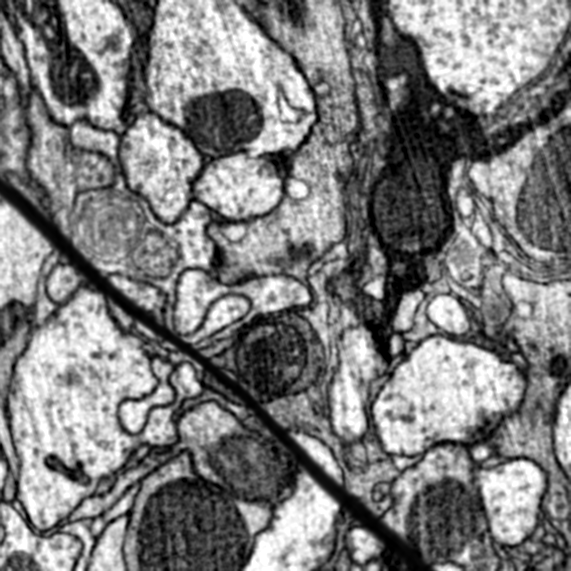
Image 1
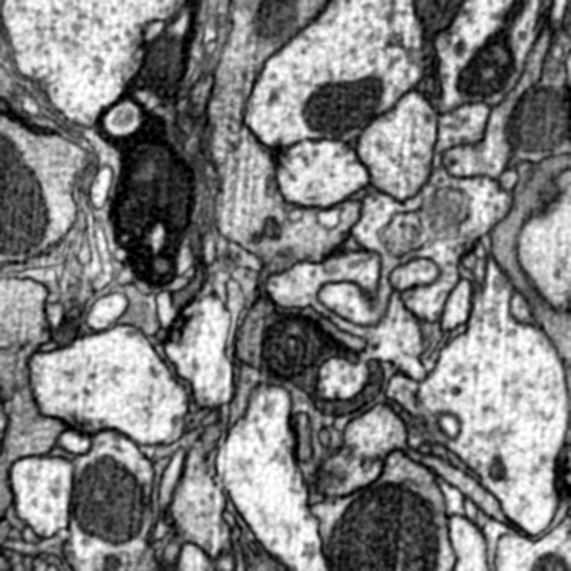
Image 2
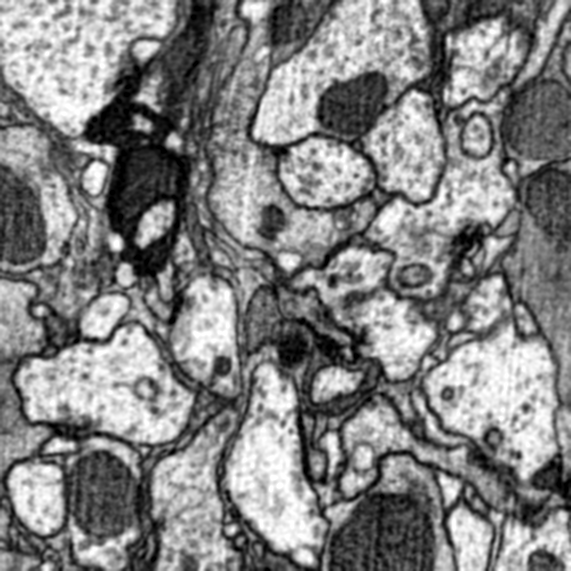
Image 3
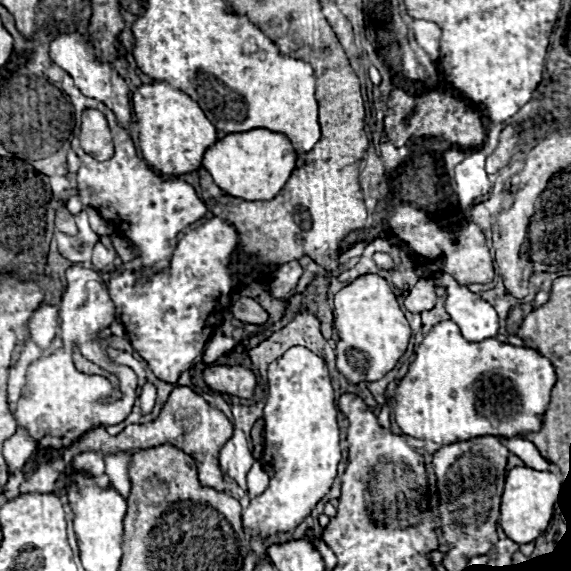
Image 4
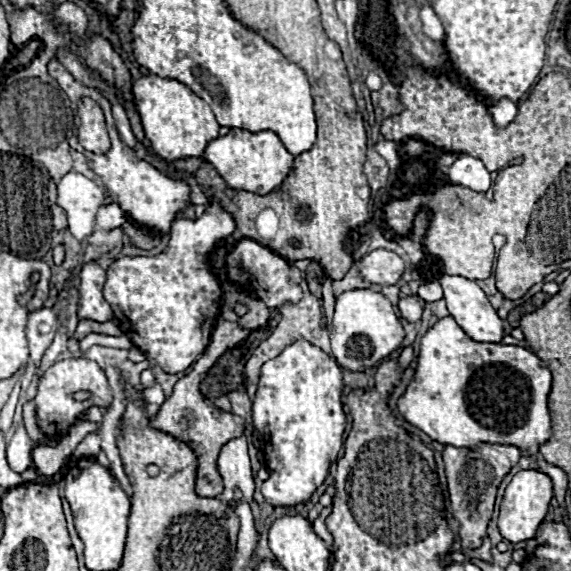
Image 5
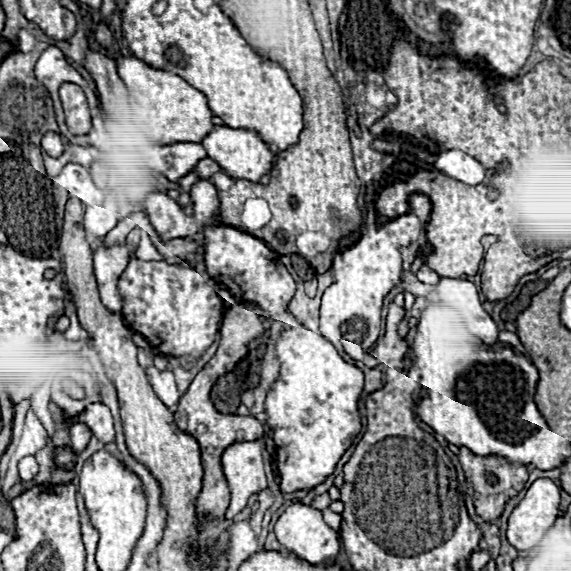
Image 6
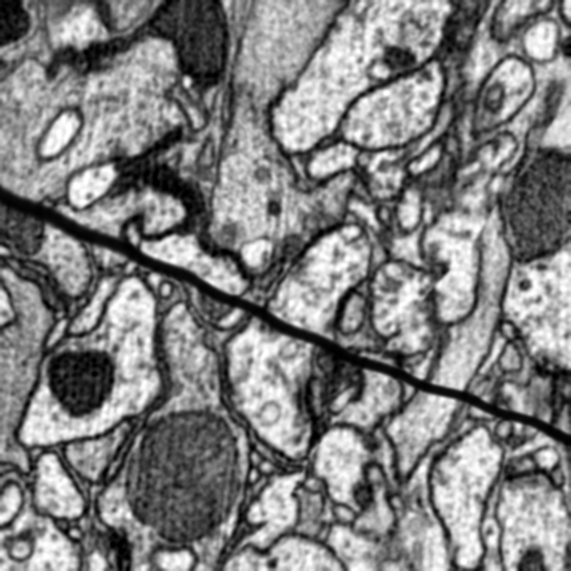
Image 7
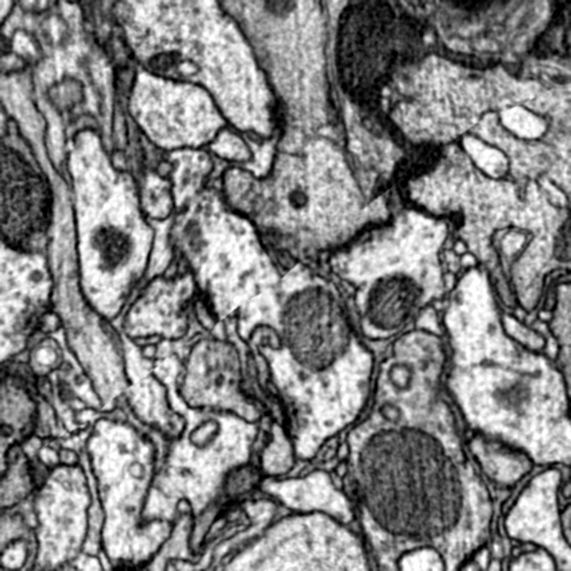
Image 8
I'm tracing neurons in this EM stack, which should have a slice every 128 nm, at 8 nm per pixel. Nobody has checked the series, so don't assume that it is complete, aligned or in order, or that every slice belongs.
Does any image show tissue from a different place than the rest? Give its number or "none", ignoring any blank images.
none

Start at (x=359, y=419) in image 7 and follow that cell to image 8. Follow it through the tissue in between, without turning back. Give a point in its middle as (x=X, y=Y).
(x=201, y=388)

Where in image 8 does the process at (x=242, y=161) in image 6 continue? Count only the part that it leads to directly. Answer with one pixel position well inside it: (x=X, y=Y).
(x=228, y=146)

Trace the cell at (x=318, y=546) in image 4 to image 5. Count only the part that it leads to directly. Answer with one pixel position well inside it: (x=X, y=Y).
(x=320, y=526)

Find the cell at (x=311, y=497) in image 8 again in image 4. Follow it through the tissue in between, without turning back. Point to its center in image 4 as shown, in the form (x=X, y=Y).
(x=303, y=568)

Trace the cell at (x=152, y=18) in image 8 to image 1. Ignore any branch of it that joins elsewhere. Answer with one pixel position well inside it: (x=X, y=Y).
(x=210, y=68)

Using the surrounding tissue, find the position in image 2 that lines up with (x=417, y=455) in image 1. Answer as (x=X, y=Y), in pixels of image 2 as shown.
(x=141, y=443)

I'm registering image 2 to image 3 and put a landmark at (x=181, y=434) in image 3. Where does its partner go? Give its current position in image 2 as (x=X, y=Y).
(x=177, y=431)

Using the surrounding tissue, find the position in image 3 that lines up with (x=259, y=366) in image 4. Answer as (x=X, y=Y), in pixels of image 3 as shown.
(x=309, y=366)

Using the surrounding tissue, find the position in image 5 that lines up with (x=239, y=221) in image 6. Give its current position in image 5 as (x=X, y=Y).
(x=249, y=227)

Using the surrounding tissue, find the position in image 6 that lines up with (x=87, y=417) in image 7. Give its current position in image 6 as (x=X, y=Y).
(x=507, y=442)

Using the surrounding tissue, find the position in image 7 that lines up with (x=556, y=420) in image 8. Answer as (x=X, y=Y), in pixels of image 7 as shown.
(x=42, y=405)

